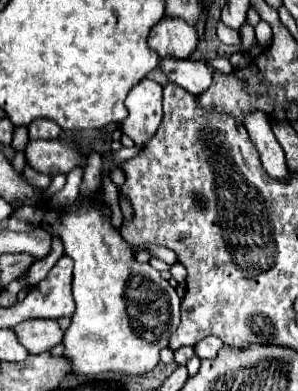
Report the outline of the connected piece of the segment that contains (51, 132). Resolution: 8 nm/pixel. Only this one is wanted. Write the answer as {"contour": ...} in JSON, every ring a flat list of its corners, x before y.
{"contour":[[36,119,28,125,28,135,30,139,56,139,60,137,60,127,56,127,56,123,48,121,48,119]]}

